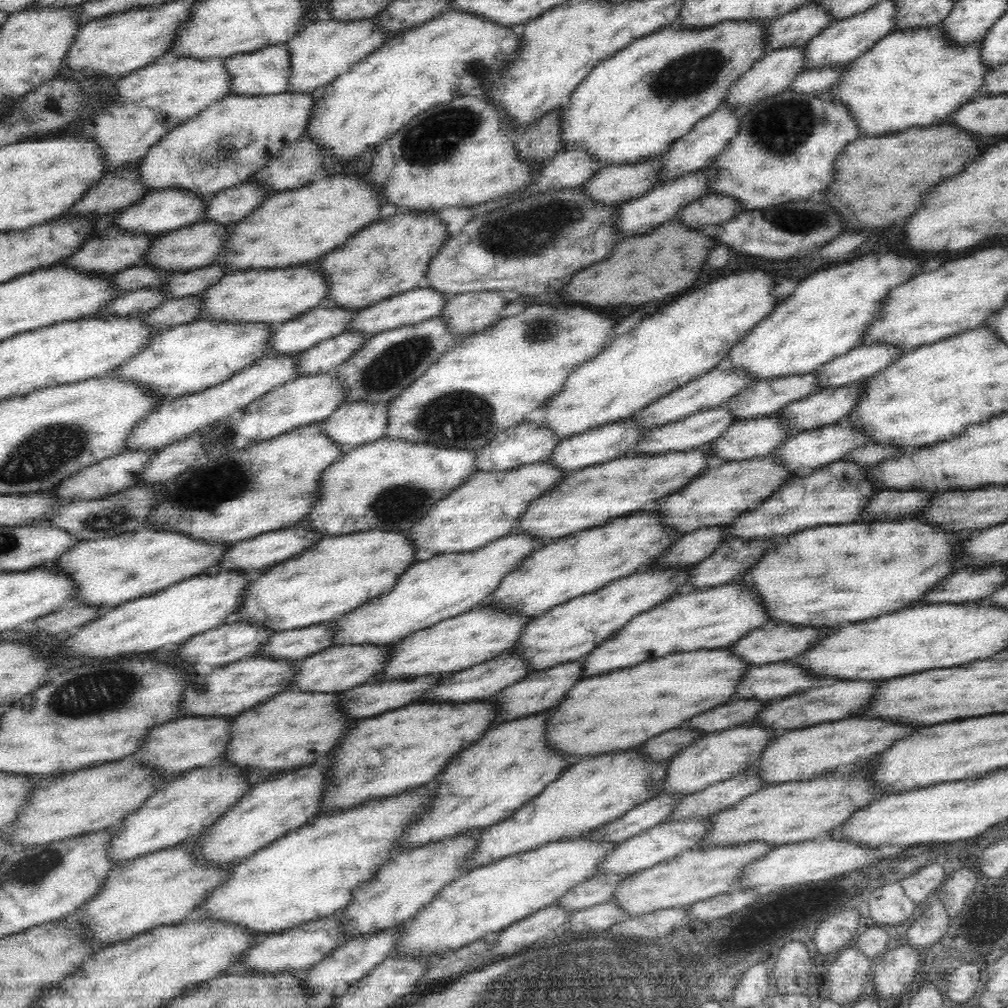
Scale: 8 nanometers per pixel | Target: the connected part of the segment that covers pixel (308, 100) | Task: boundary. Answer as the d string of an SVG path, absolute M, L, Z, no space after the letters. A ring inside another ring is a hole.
M317 91L302 93L288 92L275 95L234 95L208 106L198 116L178 124L172 132L160 138L151 150L142 156L138 164L138 181L146 190L184 189L196 196L212 196L218 191L246 183L254 172L264 168L270 160L280 155L280 152L302 137L308 128L310 114L315 109Z

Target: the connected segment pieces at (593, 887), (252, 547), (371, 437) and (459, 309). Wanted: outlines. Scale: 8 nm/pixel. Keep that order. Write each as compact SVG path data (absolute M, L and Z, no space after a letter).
M604 873L574 886L554 905L562 905L574 912L609 902L622 884L622 880L633 876L632 873Z
M290 528L290 530L279 530L264 533L254 538L234 543L228 552L224 552L222 560L216 564L212 571L242 571L256 572L256 570L265 570L274 565L280 564L285 560L290 560L298 554L302 554L303 550L313 546L316 542L324 538L324 533L320 531L309 530L309 528Z
M344 403L330 419L319 424L324 435L336 441L342 452L381 439L388 429L387 403Z
M498 291L467 292L450 296L438 317L448 323L452 333L480 333L502 319L502 310L508 306L508 301Z

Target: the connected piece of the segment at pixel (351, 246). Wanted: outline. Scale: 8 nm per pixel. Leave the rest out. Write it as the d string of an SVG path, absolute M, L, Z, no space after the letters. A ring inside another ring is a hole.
M398 211L378 222L313 263L328 281L326 299L332 301L329 306L360 310L418 289L432 258L449 239L446 223L432 212Z

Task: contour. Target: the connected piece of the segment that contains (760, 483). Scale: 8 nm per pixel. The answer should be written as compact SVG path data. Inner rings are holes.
M763 456L758 458L751 458L741 461L730 461L720 464L718 467L713 467L708 470L704 470L700 476L696 476L691 484L688 484L683 490L673 493L666 499L658 500L660 506L655 512L658 515L662 515L662 521L668 529L672 531L678 531L678 533L686 534L700 529L703 527L719 527L722 525L728 525L730 522L734 522L740 514L748 512L756 506L760 506L764 500L773 496L776 492L780 491L790 479L794 476L798 476L800 472L790 471L786 465L782 465L780 461L776 461L774 457Z

